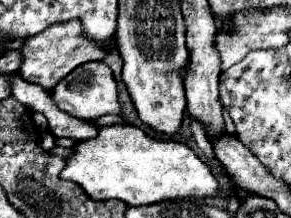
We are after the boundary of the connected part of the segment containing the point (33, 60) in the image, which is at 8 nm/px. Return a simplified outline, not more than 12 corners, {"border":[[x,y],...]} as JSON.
{"border":[[81,20],[29,36],[21,78],[53,90],[73,68],[103,60],[111,40]]}

